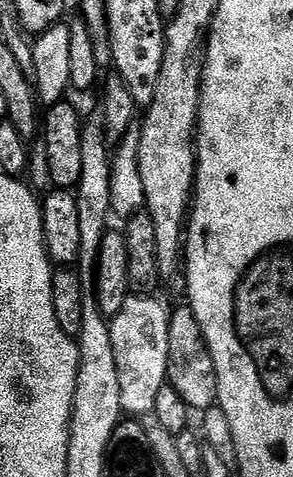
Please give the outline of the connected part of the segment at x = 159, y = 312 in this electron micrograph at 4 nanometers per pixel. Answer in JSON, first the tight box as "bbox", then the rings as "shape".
{"bbox":[110,295,169,418],"shape":[[[128,295],[121,314],[110,317],[113,358],[117,358],[117,378],[121,378],[121,406],[131,418],[150,416],[157,406],[157,394],[168,383],[169,308],[154,295]]]}

